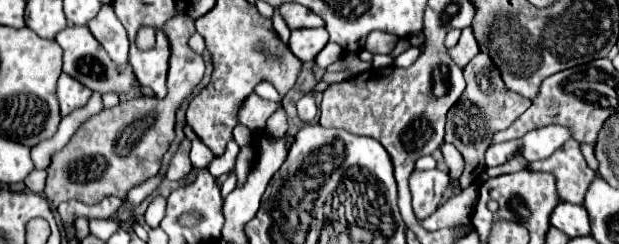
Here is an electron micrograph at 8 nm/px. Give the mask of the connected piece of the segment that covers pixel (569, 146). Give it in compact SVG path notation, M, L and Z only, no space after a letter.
M577 140L565 142L547 160L529 162L527 168L555 174L557 192L561 200L571 202L571 204L583 204L583 196L587 194L587 188L591 186L591 180L595 180L597 176L597 172L593 172L587 166Z

